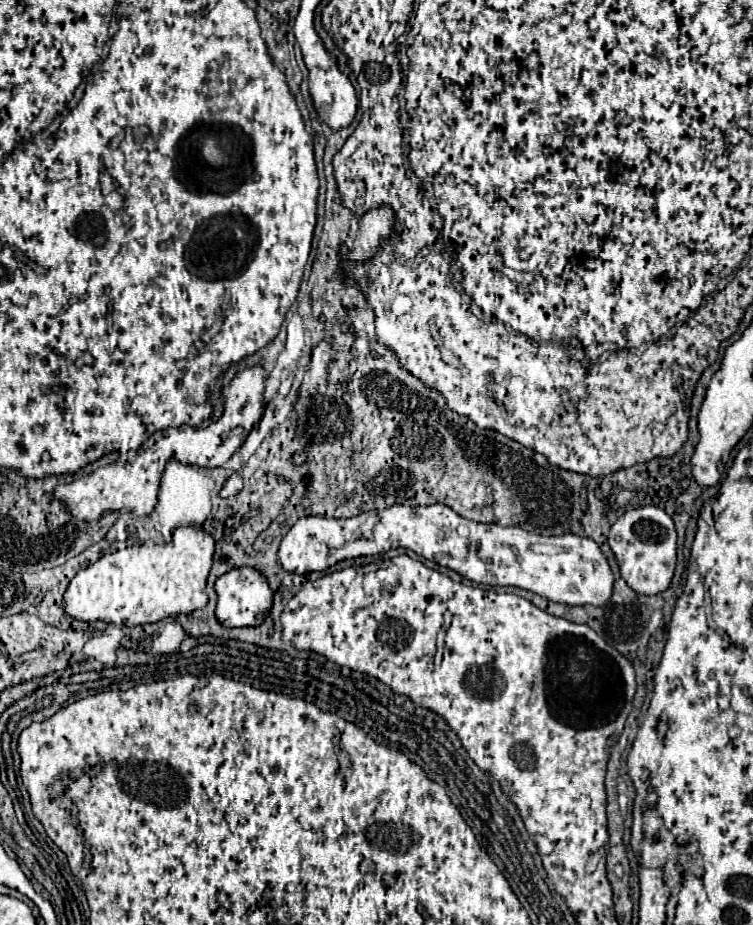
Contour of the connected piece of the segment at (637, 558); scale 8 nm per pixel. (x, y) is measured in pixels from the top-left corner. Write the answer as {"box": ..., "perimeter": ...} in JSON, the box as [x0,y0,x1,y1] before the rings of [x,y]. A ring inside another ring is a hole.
{"box":[608,506,676,596],"perimeter":[[[642,506],[628,510],[612,524],[608,544],[616,556],[622,578],[634,592],[652,596],[670,586],[676,566],[676,530],[672,518],[662,508]]]}

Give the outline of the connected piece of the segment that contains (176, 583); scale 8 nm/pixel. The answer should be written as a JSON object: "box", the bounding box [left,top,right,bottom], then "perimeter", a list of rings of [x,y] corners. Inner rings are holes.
{"box":[64,526,216,628],"perimeter":[[[186,526],[174,530],[174,540],[170,544],[142,544],[102,556],[72,578],[64,594],[64,610],[76,620],[102,620],[128,628],[160,622],[180,612],[190,614],[208,604],[206,578],[212,568],[214,550],[216,540],[208,532]]]}

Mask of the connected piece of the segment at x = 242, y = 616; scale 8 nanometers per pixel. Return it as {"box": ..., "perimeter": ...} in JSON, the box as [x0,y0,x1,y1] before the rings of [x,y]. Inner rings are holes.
{"box":[216,566,274,628],"perimeter":[[[252,566],[234,568],[220,576],[216,580],[216,594],[218,594],[218,606],[216,606],[216,618],[222,626],[228,628],[242,628],[242,626],[260,626],[264,618],[272,610],[272,598],[274,592],[268,586],[268,580]]]}

